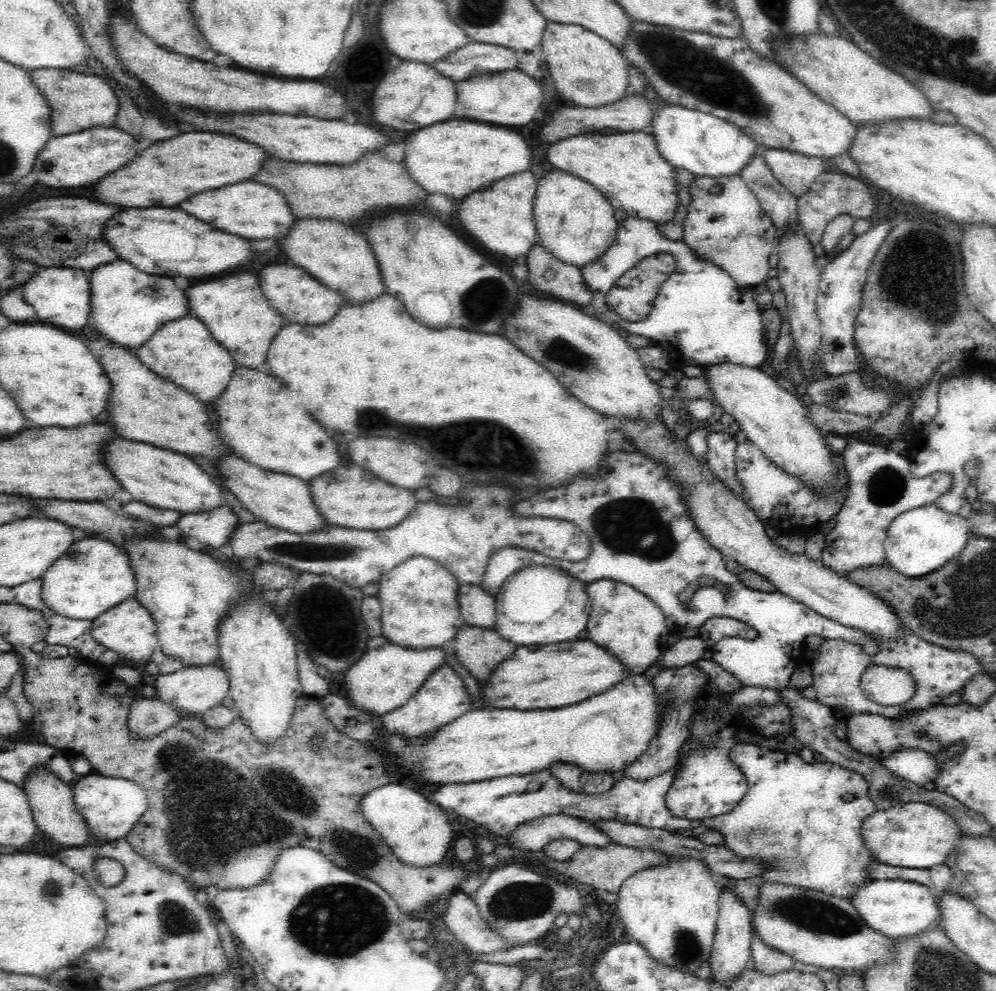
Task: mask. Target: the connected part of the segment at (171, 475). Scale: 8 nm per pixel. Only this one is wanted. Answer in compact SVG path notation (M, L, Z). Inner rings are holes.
M118 436L106 444L106 466L122 484L122 488L134 496L134 500L142 500L151 507L178 510L182 514L208 512L226 504L220 484L203 471L192 457Z

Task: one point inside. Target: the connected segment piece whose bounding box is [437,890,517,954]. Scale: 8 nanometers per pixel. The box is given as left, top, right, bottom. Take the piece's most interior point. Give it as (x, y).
(461, 919)

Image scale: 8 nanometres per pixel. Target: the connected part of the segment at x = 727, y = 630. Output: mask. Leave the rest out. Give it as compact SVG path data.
M712 616L700 626L698 636L706 641L708 648L712 648L719 640L728 636L755 639L757 630L754 630L752 625L729 616Z

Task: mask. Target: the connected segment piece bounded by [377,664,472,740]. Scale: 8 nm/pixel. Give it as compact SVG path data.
M444 664L432 672L432 675L424 680L423 685L400 708L384 714L382 720L377 720L377 722L381 722L383 726L386 726L390 734L398 734L398 736L404 736L408 740L418 740L418 738L426 738L428 734L436 732L436 728L448 724L450 720L453 720L464 712L468 712L470 709L472 709L472 701L470 701L464 681L452 669L450 664Z

